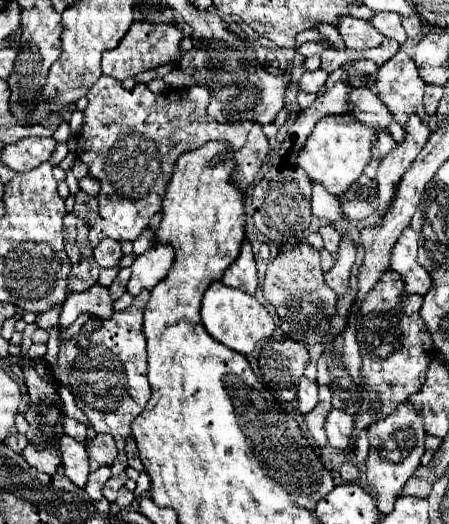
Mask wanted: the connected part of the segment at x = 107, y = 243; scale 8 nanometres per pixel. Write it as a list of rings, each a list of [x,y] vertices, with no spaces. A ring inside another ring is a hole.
[[[104,238],[96,248],[94,248],[94,260],[100,268],[112,268],[118,264],[118,260],[122,258],[120,252],[120,244],[112,238]]]

